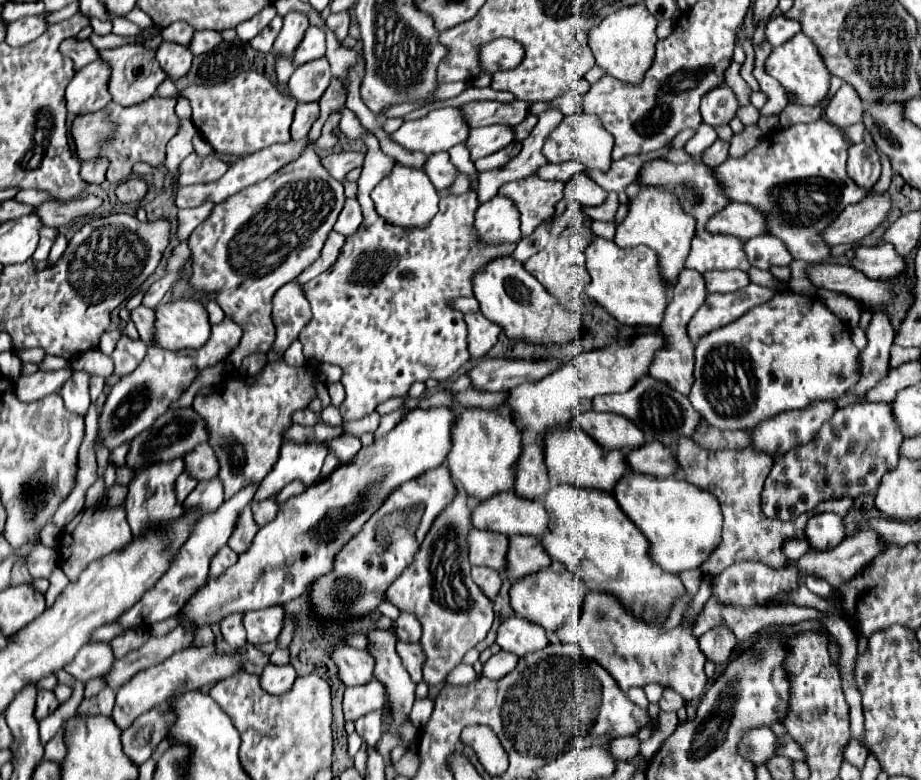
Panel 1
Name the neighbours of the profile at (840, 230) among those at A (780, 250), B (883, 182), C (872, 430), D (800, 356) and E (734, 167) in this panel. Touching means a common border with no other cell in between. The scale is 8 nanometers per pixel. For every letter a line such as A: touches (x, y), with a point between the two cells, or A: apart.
A: apart
B: touches (877, 194)
C: apart
D: apart
E: touches (833, 220)

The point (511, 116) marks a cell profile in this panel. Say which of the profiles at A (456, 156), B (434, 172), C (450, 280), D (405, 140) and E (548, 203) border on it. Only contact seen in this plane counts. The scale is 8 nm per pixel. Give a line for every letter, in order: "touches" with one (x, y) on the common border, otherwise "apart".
A: apart
B: apart
C: apart
D: touches (465, 117)
E: apart

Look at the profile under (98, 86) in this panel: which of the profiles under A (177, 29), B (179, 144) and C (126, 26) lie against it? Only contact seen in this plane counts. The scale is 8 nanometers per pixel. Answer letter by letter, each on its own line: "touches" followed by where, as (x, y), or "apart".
A: apart
B: apart
C: apart

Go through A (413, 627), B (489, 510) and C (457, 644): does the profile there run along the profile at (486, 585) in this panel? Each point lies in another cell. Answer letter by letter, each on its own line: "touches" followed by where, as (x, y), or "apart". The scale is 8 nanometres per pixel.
A: apart
B: apart
C: touches (479, 586)

